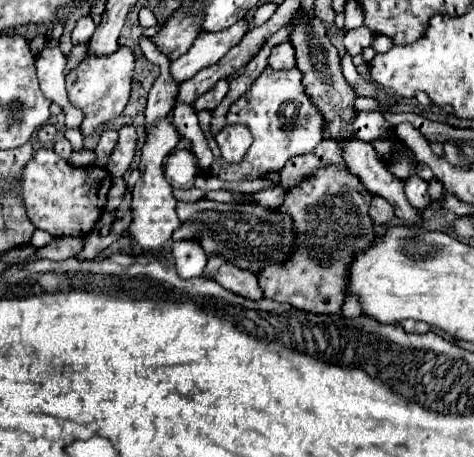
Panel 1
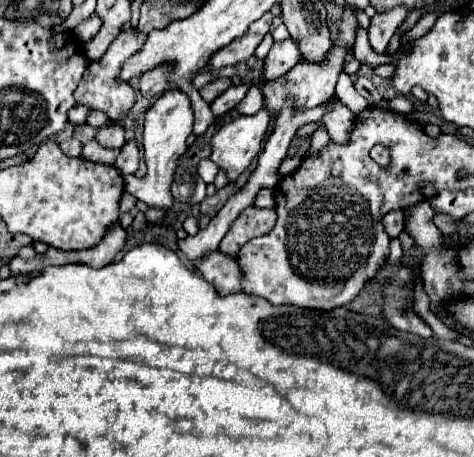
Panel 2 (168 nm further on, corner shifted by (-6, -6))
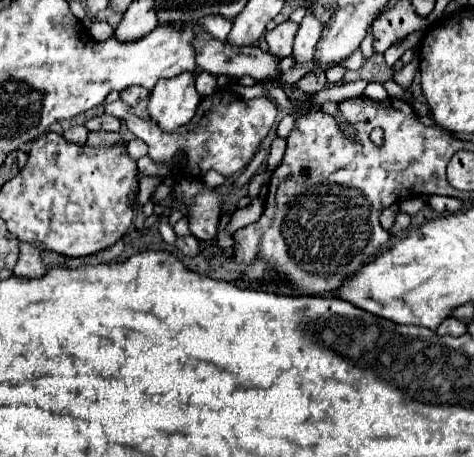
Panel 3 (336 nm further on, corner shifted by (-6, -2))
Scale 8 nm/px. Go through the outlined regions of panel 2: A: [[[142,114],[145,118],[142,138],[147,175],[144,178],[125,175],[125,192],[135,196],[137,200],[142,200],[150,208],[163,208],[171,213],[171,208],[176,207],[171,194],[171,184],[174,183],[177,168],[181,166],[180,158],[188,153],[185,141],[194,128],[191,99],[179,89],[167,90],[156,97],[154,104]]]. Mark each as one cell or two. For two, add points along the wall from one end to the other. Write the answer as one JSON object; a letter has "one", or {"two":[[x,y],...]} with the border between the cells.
{"A":"one"}

